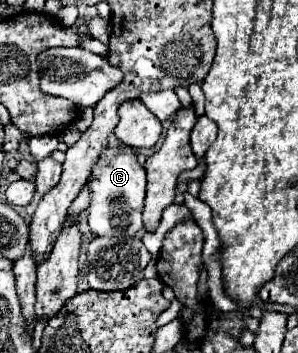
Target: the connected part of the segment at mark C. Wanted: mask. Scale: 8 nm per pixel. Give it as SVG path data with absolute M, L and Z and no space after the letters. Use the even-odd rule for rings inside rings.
M120 144L116 148L106 146L100 152L100 160L94 164L88 180L92 198L88 204L88 226L96 236L126 238L136 236L142 230L142 206L146 196L146 170L138 164L130 146Z

